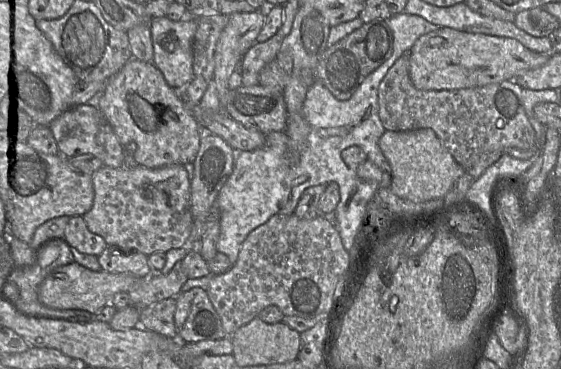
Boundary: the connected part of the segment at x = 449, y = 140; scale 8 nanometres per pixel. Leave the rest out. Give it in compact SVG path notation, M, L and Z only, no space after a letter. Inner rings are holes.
M409 51L403 54L388 70L378 88L379 118L385 130L407 131L432 129L443 146L474 179L494 164L508 148L529 149L534 146L536 133L531 125L522 100L522 87L515 80L480 87L456 90L419 90L409 76Z

